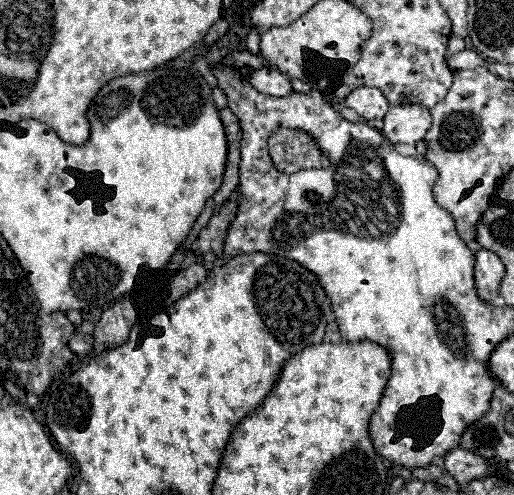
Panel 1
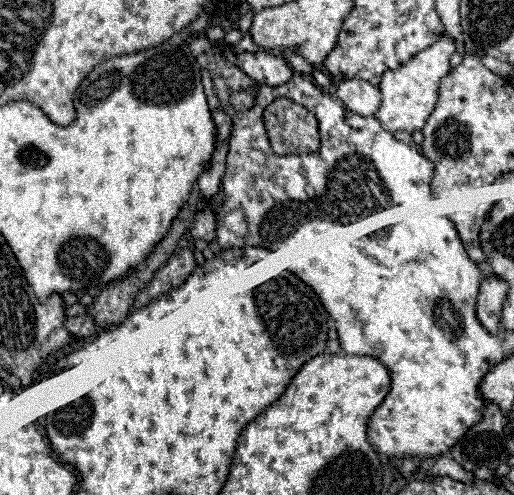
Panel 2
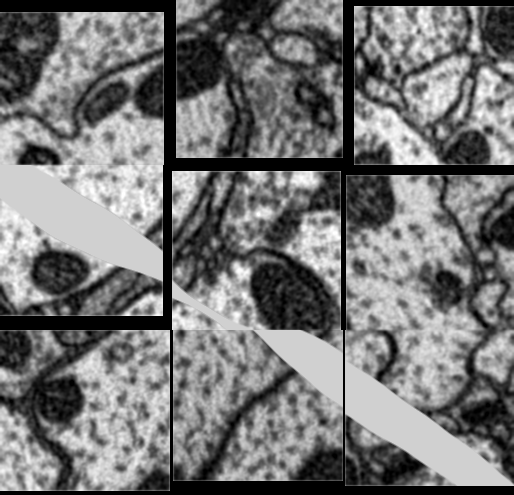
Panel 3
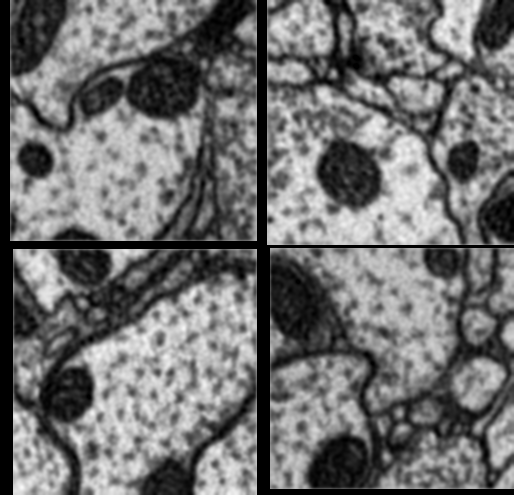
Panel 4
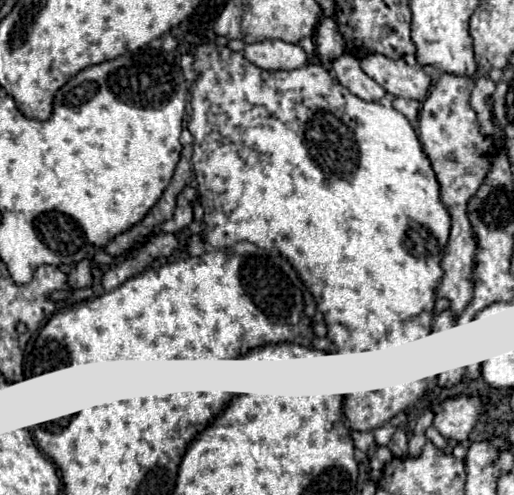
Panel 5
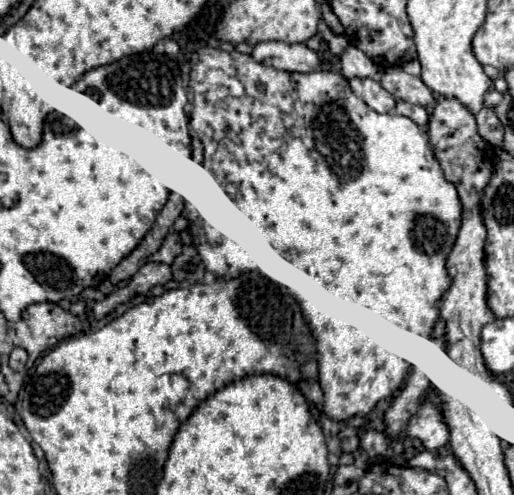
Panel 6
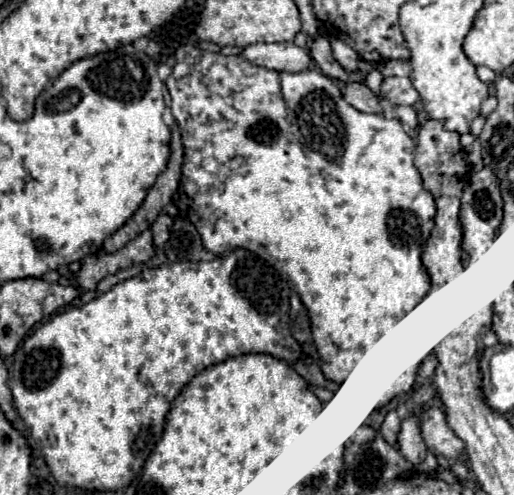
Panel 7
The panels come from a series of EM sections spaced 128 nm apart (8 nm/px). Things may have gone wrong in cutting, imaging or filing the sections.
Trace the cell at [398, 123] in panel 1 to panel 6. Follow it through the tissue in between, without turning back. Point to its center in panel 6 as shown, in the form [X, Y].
[402, 85]

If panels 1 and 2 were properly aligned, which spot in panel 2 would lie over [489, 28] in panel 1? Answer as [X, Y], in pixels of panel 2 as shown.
[485, 19]

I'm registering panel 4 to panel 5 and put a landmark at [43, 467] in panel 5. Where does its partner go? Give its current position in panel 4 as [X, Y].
[52, 452]

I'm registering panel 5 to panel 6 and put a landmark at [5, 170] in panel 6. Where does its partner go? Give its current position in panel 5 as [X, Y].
[10, 138]

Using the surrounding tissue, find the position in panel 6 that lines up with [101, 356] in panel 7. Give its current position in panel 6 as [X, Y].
[107, 379]

